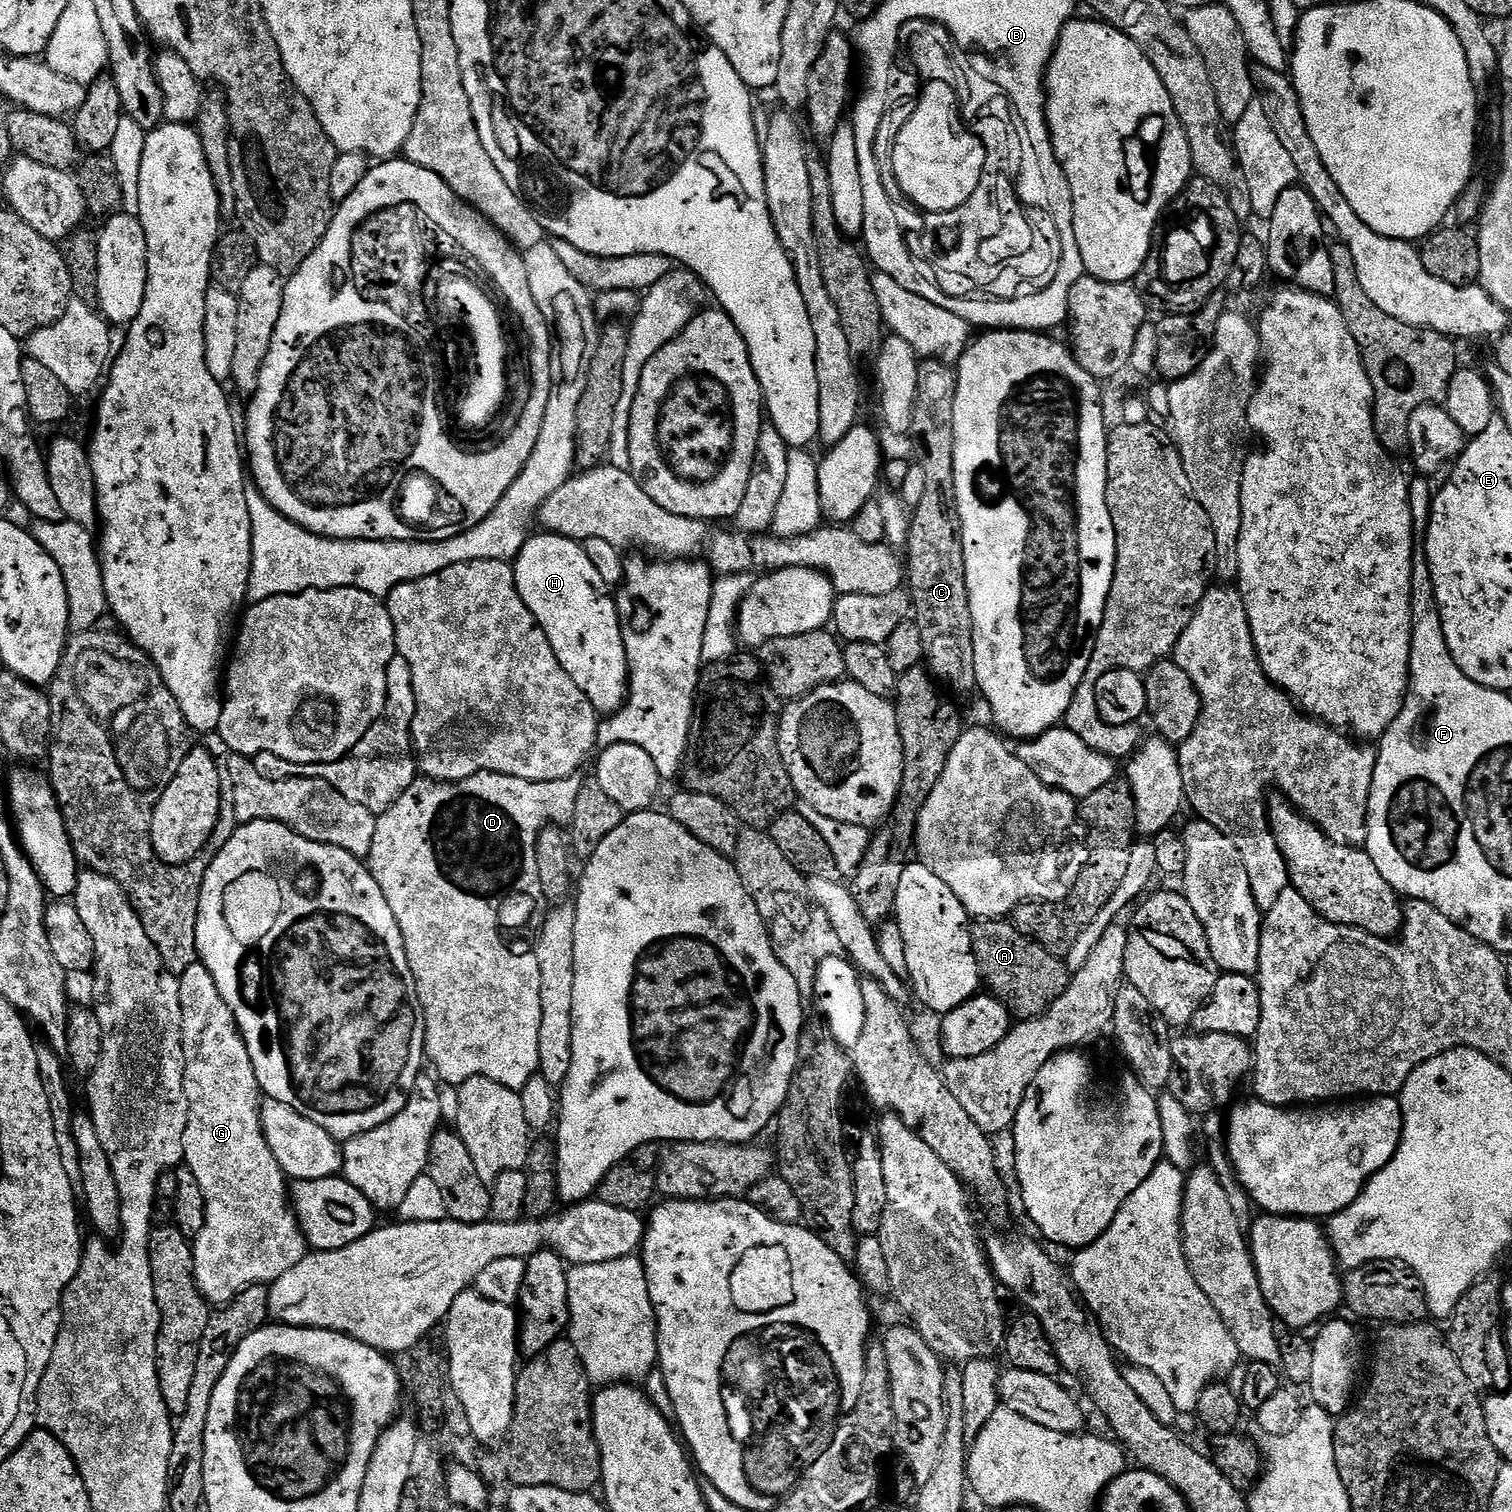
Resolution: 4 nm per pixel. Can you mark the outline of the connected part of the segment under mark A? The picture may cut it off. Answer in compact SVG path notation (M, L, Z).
M1004 918L980 920L971 925L972 953L980 971L983 987L999 1000L1017 1021L1028 1020L1031 1016L1040 1016L1066 990L1070 973L1067 963L1061 957L1047 952L1040 944L1035 944L1029 936L1023 936L1016 925Z

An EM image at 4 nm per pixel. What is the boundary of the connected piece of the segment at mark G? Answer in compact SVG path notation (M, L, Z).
M194 963L190 970L186 970L179 976L180 1001L182 1002L182 1050L184 1051L184 1089L186 1090L186 1102L188 1103L188 1121L186 1122L186 1134L184 1135L184 1164L198 1178L198 1186L202 1186L202 1198L206 1198L206 1226L194 1238L192 1244L192 1257L194 1258L194 1275L196 1285L203 1294L204 1299L212 1306L228 1304L247 1288L253 1288L256 1284L271 1285L273 1280L282 1278L286 1270L294 1270L298 1262L307 1256L310 1249L308 1240L304 1237L304 1231L300 1229L300 1221L296 1219L295 1211L290 1199L290 1181L284 1175L282 1166L278 1164L278 1158L274 1156L274 1150L270 1150L270 1142L266 1142L266 1134L262 1130L260 1121L260 1106L262 1103L262 1089L258 1078L254 1074L254 1066L250 1062L250 1054L240 1028L236 1025L236 1016L226 1006L222 994L218 994L218 982L214 982L214 974L206 970L202 963Z

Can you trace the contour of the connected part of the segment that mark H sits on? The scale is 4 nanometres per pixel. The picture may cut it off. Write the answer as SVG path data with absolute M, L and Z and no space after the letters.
M529 535L514 561L518 594L522 602L526 602L530 614L534 614L538 626L542 626L546 638L550 638L550 646L554 646L554 654L558 654L558 662L562 662L562 670L566 670L566 674L574 678L578 690L590 698L597 714L607 718L628 699L628 659L613 593L609 584L602 582L602 574L598 574L594 562L586 558L583 543L564 536L539 535Z

